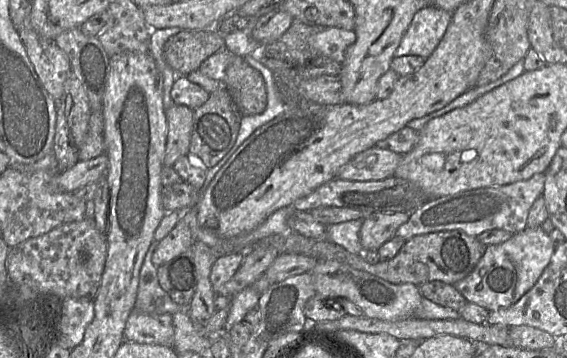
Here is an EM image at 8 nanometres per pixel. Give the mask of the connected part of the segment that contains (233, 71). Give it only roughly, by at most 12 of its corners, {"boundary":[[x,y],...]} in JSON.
{"boundary":[[233,55],[223,85],[242,116],[267,106],[261,73]]}

